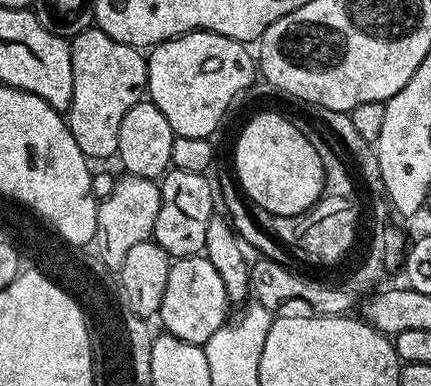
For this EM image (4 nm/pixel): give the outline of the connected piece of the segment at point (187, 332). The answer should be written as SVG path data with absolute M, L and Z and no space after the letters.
M203 254L187 255L185 259L176 259L173 262L170 277L166 277L166 293L162 293L162 305L158 316L158 322L164 326L161 328L167 334L180 338L184 342L202 345L206 341L210 341L212 334L218 333L218 329L224 326L229 318L228 310L230 310L230 304L226 285L222 285L222 277L219 275L218 269L214 269L214 265L210 265L207 257Z

